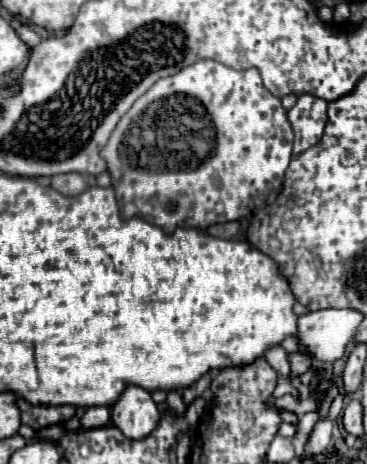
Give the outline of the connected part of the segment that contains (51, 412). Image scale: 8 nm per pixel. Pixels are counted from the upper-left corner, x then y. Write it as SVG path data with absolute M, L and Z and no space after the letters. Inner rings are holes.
M17 399L17 405L21 409L21 423L25 423L33 429L45 429L49 425L61 425L75 415L75 407L71 407L71 405L61 405L61 407L31 405L25 399Z

